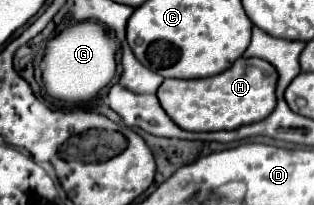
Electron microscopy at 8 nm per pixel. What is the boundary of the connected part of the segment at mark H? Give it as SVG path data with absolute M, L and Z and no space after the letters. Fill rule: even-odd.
M241 57L227 71L203 79L165 79L157 91L165 113L185 131L223 131L261 121L275 109L277 69L263 59Z

